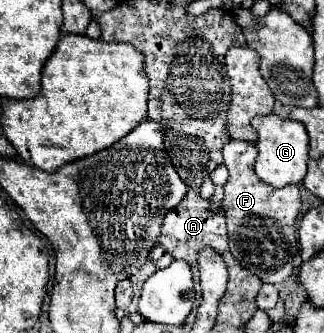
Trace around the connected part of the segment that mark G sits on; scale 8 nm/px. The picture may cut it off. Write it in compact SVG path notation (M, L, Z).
M268 113L268 115L256 115L252 119L252 127L258 131L256 175L272 187L302 183L308 163L308 133L304 131L304 125L300 121L282 119L276 113Z

